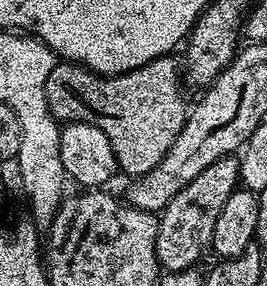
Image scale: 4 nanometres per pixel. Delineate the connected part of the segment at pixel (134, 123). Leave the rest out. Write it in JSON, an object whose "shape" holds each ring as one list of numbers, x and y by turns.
{"shape":[[172,54,160,55,139,69,131,69,122,75,94,75,88,67,79,63,58,61,55,69,51,69,51,77,47,77,47,105,53,118,66,123,86,123,95,125,95,129,103,129,111,141,111,149,117,155,117,165,129,177,146,175,163,161,167,149,175,145,179,133,185,127,187,106,185,107,185,91,183,86,183,67,173,60]]}

